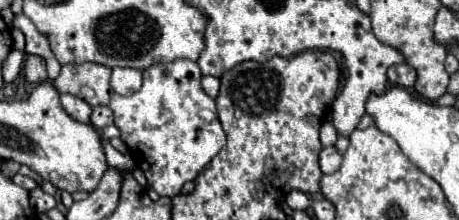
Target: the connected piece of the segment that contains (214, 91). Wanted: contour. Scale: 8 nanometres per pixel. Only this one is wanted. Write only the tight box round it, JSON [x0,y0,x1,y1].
[202,77,220,99]

